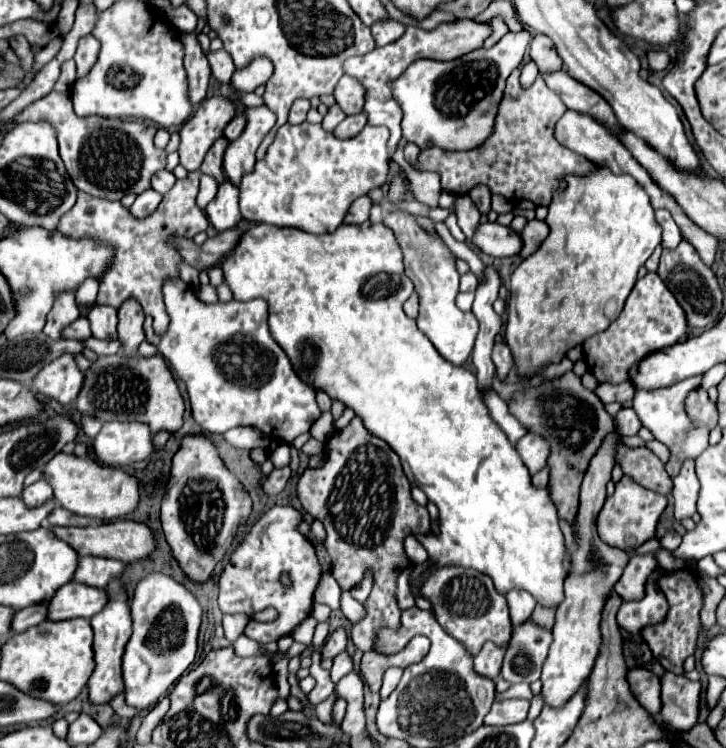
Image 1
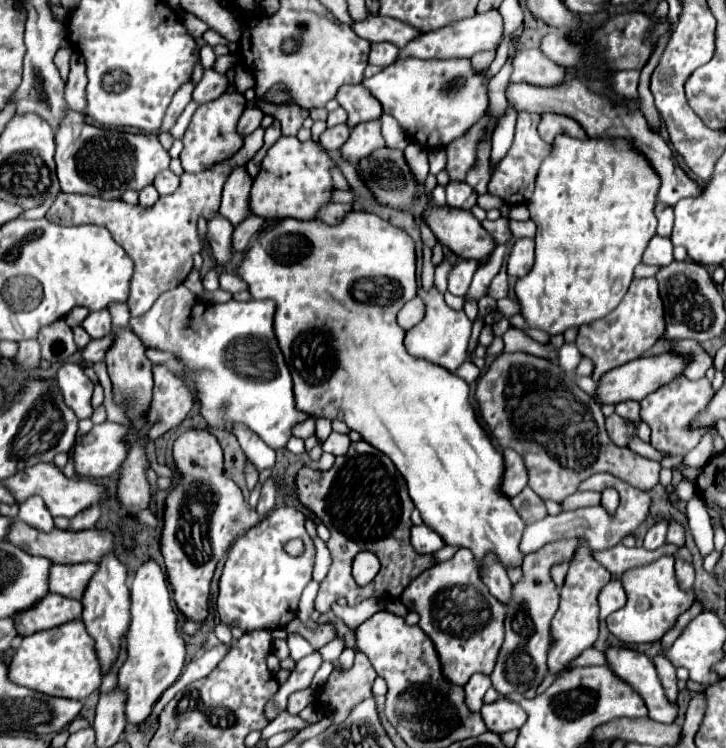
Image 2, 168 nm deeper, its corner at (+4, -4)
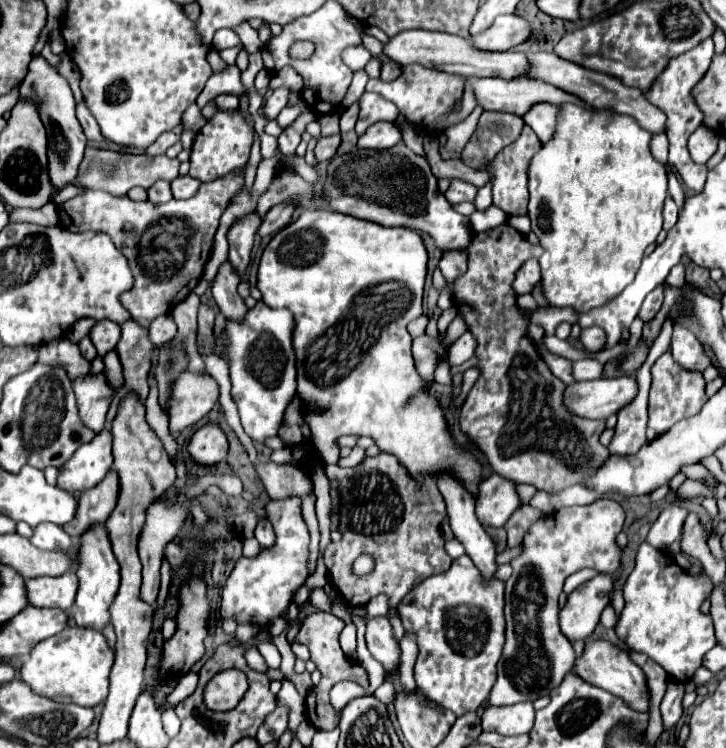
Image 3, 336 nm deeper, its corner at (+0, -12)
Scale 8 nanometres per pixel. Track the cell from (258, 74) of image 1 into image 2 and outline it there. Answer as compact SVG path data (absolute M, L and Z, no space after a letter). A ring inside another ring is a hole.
M225 92L221 98L207 102L195 110L193 120L183 136L185 148L181 152L181 164L185 172L189 174L203 172L213 164L217 164L219 160L231 158L235 150L243 146L243 138L237 132L237 120L243 114L243 110L245 110L245 98L241 92Z

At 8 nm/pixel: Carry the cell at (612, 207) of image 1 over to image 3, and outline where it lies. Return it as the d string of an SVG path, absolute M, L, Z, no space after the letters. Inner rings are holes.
M563 104L559 108L559 124L557 124L557 132L553 136L551 142L547 142L547 146L535 154L535 158L531 160L531 168L529 168L529 218L531 218L531 226L533 232L539 236L539 246L543 248L543 254L539 258L541 264L541 290L545 300L549 302L549 306L571 306L575 312L579 314L587 314L593 308L601 308L605 306L611 298L617 298L635 278L635 272L639 270L639 264L643 260L643 254L647 250L649 244L655 242L657 234L661 232L661 210L663 210L663 200L667 198L667 172L665 168L651 156L649 152L649 140L651 140L651 132L643 130L633 118L615 114L611 110L595 110L589 112L581 106L575 104Z

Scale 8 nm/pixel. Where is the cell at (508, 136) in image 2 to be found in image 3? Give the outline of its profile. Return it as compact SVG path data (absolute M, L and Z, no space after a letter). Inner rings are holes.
M487 182L483 188L479 188L477 198L475 198L477 210L485 210L491 206L491 182Z

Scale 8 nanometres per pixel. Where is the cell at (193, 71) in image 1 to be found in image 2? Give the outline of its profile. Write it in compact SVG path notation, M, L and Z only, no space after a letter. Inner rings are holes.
M187 82L187 84L183 84L179 90L177 90L177 94L173 96L173 102L169 104L169 108L167 108L167 114L165 114L165 120L163 120L163 128L161 128L161 132L169 132L171 128L173 128L173 124L177 122L177 118L179 118L179 114L185 110L185 106L191 102L191 92L193 92L193 82Z

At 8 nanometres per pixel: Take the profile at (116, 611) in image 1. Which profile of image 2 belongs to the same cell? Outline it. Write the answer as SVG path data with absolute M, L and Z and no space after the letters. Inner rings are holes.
M107 554L103 562L97 564L97 572L91 578L91 584L87 584L85 594L81 598L83 604L83 622L87 626L87 632L95 638L95 650L99 656L99 662L103 666L103 674L111 668L111 664L117 660L119 654L119 642L129 626L129 588L125 584L127 570L117 560L117 556Z

